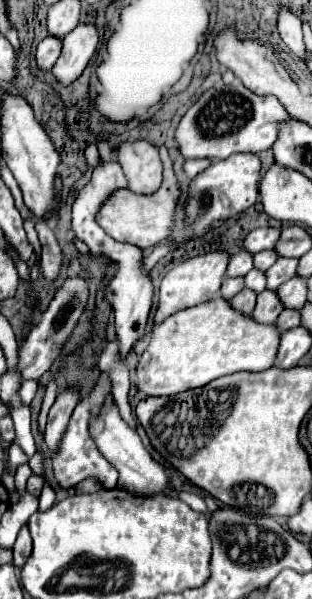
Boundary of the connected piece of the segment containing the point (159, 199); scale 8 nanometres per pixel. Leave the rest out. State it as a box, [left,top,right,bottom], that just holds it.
[97,145,181,249]

